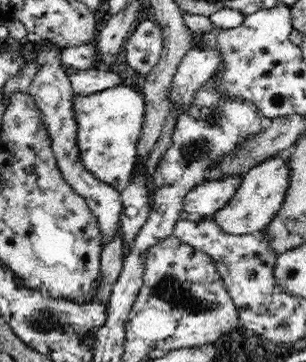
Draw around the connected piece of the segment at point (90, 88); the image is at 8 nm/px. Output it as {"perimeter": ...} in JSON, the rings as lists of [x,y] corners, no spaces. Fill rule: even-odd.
{"perimeter":[[[64,64],[61,65],[65,74],[71,81],[73,92],[78,95],[90,95],[90,93],[96,93],[96,91],[102,91],[109,87],[116,87],[120,85],[122,78],[110,70],[98,70],[98,68],[92,68],[87,70],[72,70],[66,68]]]}

